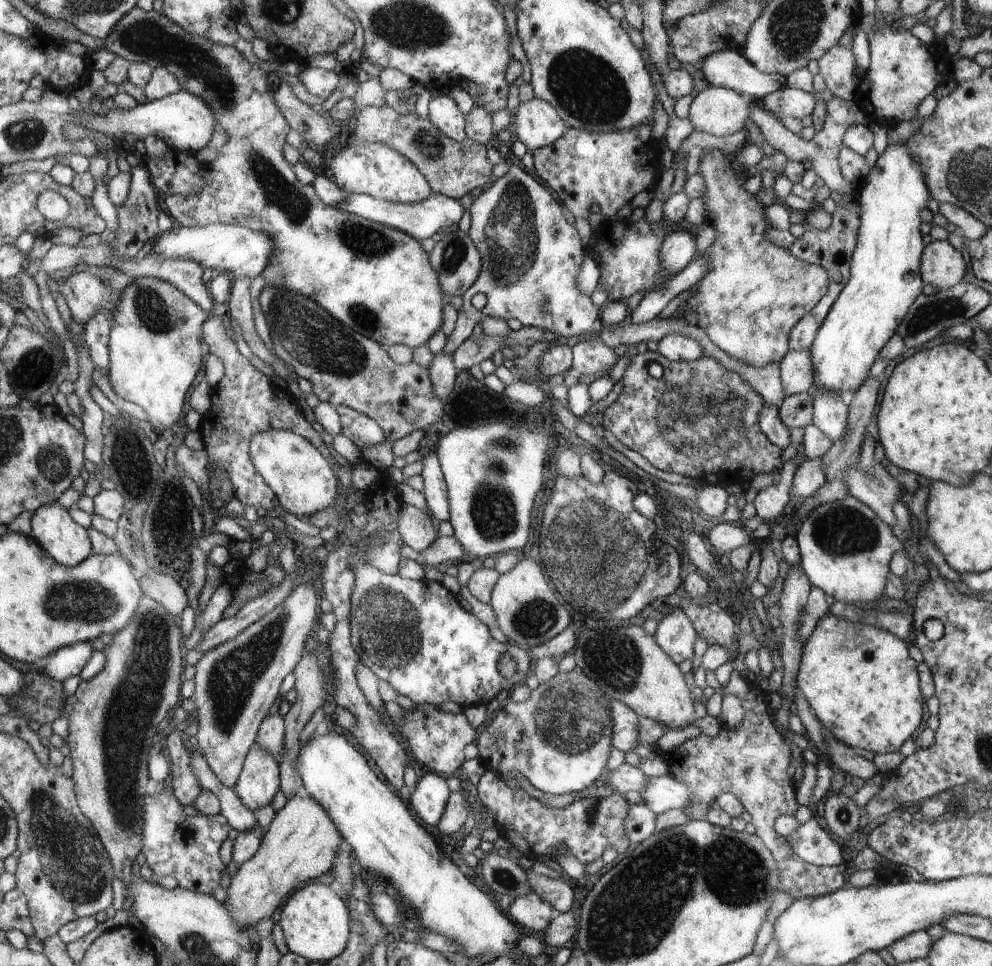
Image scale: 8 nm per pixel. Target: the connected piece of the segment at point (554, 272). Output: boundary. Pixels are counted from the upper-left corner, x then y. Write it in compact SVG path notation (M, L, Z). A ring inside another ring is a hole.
M512 159L510 172L506 176L497 177L484 188L468 211L471 216L468 233L482 254L484 264L479 278L463 294L463 304L457 309L458 319L453 332L447 337L444 354L453 354L462 341L472 335L474 326L486 317L503 318L505 321L516 318L523 325L546 328L548 332L552 330L558 339L577 337L592 330L594 322L599 320L601 310L594 306L591 296L579 286L579 274L583 271L586 256L580 242L581 236L578 236L579 230L566 222L560 202L544 184L534 178L534 174L526 174L526 170L516 166L516 160ZM476 294L486 296L486 305L481 310L472 305L472 298Z

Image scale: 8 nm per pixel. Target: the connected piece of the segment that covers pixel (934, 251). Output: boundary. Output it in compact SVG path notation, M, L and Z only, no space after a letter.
M930 240L923 256L924 284L947 289L964 280L966 262L949 241Z

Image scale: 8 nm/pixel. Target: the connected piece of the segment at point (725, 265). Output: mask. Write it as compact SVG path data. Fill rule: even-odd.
M702 146L698 174L706 185L706 193L700 200L706 206L707 223L714 228L716 238L703 255L709 259L709 272L692 286L696 290L681 307L684 308L684 315L689 311L696 313L698 326L728 356L750 366L766 366L781 362L788 354L791 350L790 332L828 294L828 284L831 282L827 269L800 260L789 249L776 246L766 238L766 230L773 229L765 218L766 206L756 200L756 195L742 187L756 175L757 166L747 167L742 162L736 164L736 160L732 160L736 155Z

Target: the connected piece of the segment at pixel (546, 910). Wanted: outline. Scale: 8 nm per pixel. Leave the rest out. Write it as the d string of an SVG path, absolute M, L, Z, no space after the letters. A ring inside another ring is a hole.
M530 892L526 896L518 896L512 900L506 908L508 916L520 924L520 928L530 932L544 932L550 926L552 920L561 912L552 908L546 900L542 900L536 892Z

